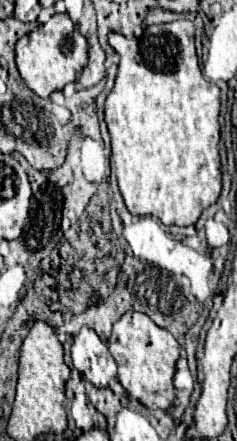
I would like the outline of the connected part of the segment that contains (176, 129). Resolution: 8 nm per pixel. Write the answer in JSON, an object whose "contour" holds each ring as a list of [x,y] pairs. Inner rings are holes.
{"contour":[[[188,19],[150,25],[140,39],[110,35],[110,45],[120,55],[116,85],[106,97],[104,119],[112,139],[112,161],[124,203],[134,215],[156,215],[164,225],[192,225],[200,213],[216,203],[220,177],[220,89],[202,77],[196,49],[194,25]]]}

